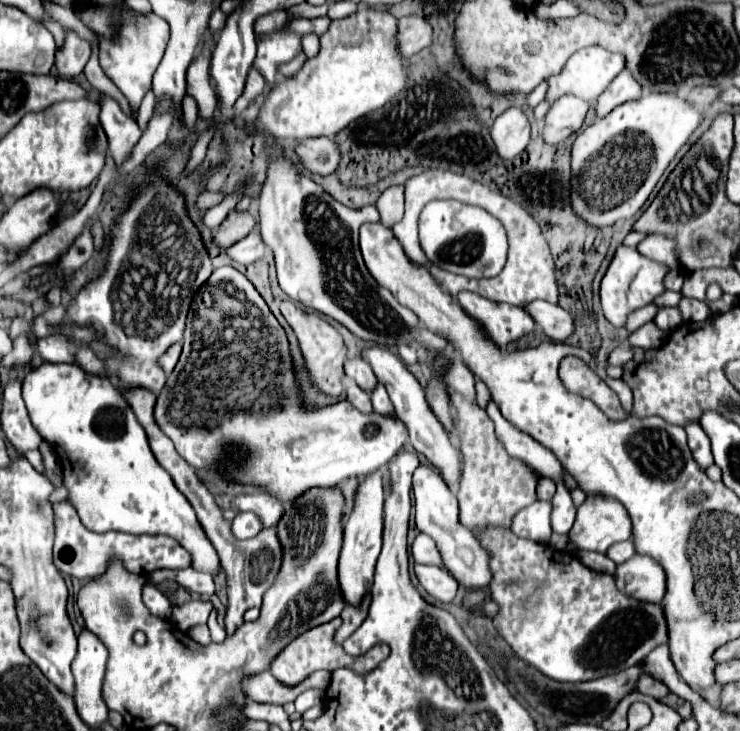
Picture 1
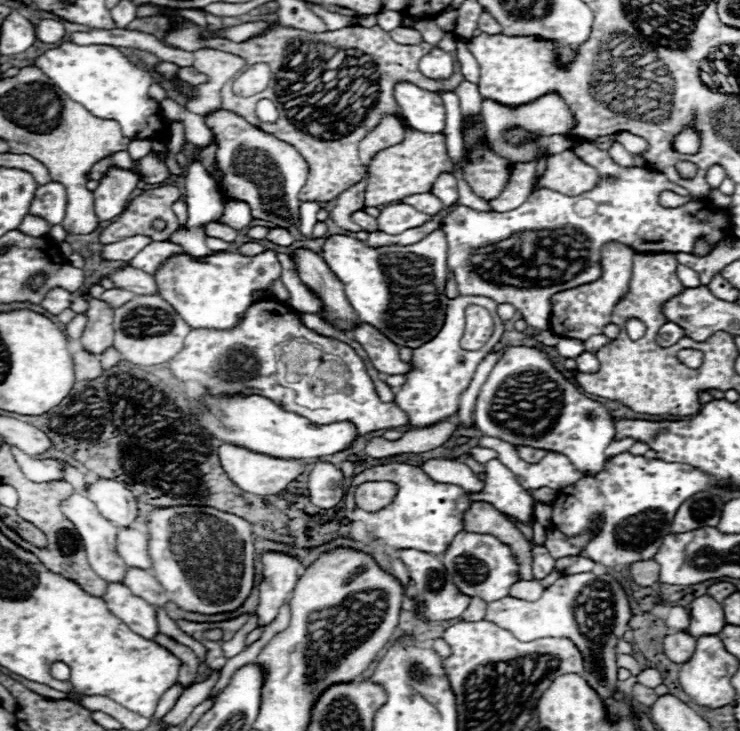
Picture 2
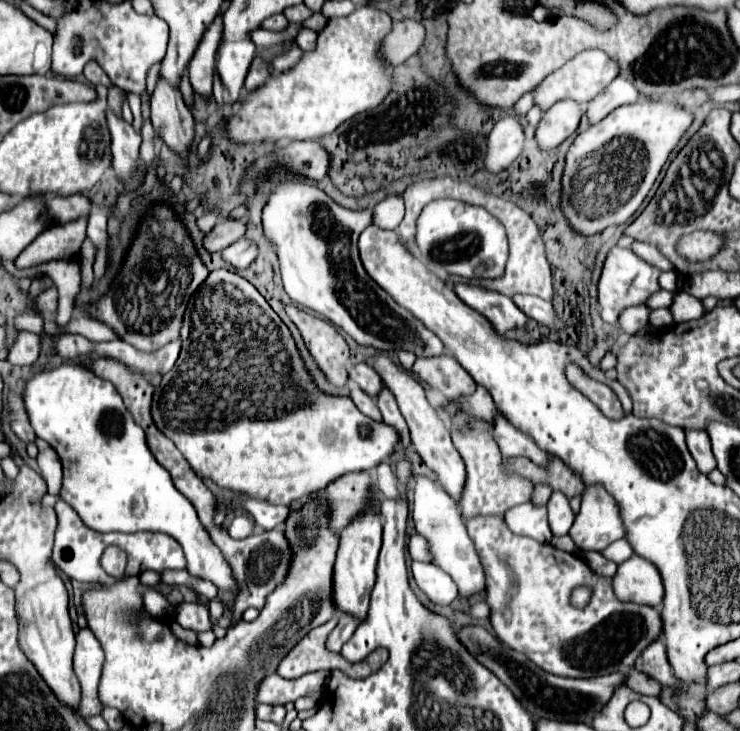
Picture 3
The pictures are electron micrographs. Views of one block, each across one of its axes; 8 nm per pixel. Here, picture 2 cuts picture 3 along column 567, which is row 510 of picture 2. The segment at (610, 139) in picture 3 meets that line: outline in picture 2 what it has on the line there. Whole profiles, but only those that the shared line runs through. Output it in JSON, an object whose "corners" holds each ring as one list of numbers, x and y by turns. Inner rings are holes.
{"corners":[[178,506,178,508,158,508,152,510,148,516,148,530,150,530,150,558,152,558,152,572,156,576,156,580,160,580,162,588,170,594,170,600,186,610,186,612,198,612,198,614,226,614,226,612,234,612,238,610,244,600,250,596,252,588,254,588,254,558,256,558,256,548,254,548,254,536,252,536,252,526,250,522,242,520,240,516,228,514,228,512,220,512,216,508,208,508,208,506]]}

